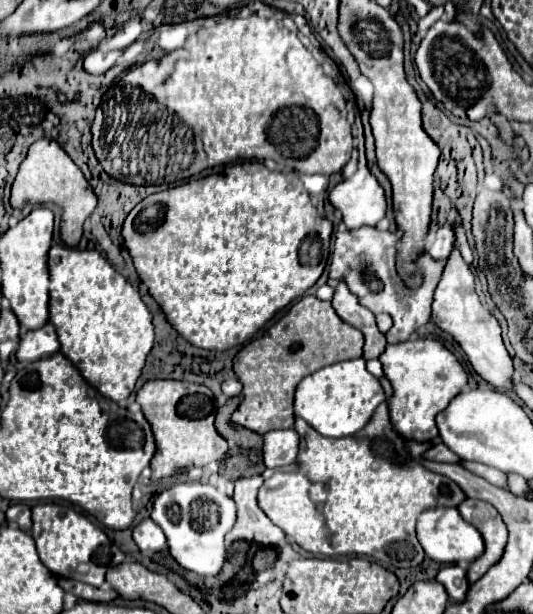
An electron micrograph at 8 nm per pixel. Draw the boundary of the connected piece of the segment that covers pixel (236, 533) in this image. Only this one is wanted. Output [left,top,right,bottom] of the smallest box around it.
[229,477,285,545]

